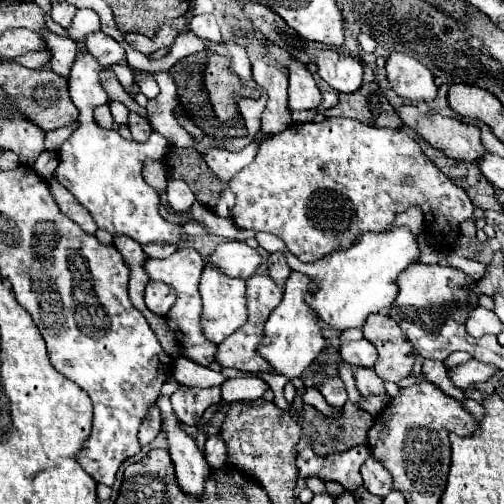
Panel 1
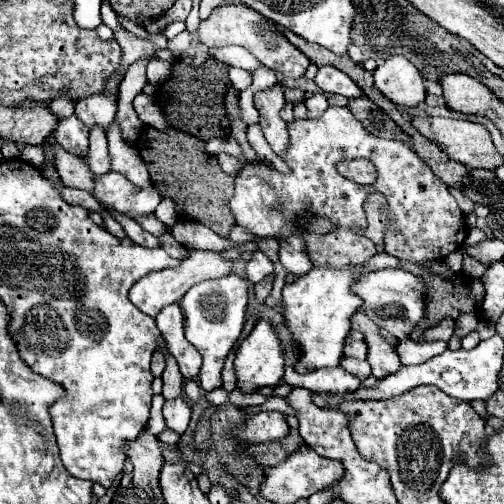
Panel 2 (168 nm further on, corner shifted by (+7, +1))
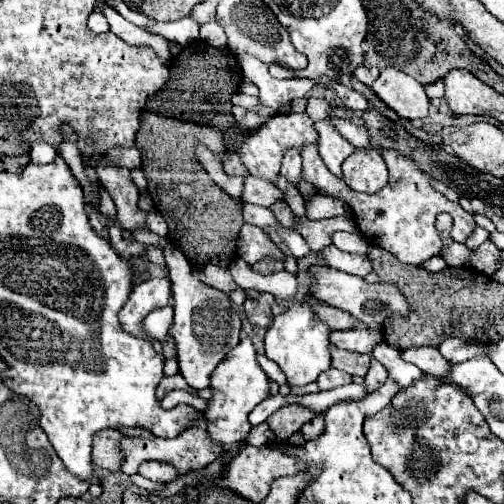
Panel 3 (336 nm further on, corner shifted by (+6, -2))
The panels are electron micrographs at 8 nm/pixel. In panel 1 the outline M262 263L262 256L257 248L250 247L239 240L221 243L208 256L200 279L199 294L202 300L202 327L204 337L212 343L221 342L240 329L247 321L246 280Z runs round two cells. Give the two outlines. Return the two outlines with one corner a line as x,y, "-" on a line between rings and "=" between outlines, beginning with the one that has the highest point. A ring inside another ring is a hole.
228,240
216,247
207,261
229,277
247,280
261,265
262,256
257,248
243,241
=
206,261
200,281
199,294
203,302
202,327
204,337
207,337
212,343
220,344
247,321
246,280
229,277
220,272
220,269
212,265
211,262

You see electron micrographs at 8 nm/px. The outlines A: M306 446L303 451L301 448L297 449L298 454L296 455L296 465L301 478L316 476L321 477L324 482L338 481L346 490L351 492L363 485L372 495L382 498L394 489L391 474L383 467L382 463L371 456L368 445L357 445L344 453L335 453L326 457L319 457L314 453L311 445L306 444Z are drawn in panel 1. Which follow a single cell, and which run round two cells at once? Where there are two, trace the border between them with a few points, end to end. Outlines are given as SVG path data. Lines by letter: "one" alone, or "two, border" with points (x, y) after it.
A: two, border (370, 456), (359, 467), (363, 484)

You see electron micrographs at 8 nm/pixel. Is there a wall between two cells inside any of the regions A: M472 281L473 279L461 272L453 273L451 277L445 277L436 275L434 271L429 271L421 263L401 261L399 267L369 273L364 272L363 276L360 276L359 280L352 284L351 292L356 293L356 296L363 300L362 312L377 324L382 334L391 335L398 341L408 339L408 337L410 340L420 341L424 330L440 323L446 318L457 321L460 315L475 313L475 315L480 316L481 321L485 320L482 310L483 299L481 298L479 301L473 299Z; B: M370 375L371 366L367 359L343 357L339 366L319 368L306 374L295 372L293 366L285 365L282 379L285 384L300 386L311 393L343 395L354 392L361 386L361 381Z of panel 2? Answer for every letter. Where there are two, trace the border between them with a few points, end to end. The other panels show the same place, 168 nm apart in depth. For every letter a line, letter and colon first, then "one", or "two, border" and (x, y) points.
A: two, border (398, 267), (417, 275), (424, 282), (424, 314), (410, 333), (410, 336)
B: two, border (339, 364), (355, 375), (360, 381)

